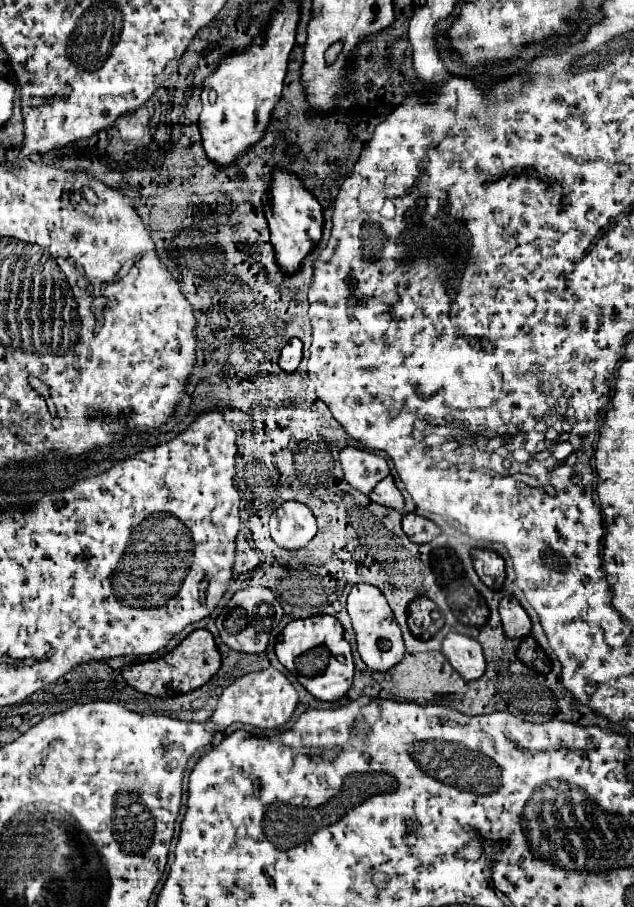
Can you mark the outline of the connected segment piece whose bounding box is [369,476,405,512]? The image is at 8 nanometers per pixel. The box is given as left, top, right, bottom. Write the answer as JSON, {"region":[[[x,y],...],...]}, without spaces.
{"region":[[[385,476],[369,494],[369,498],[381,506],[387,506],[387,508],[393,508],[397,512],[403,512],[403,506],[405,506],[405,500],[401,496],[401,492],[397,490],[395,486],[395,480],[393,476]]]}

